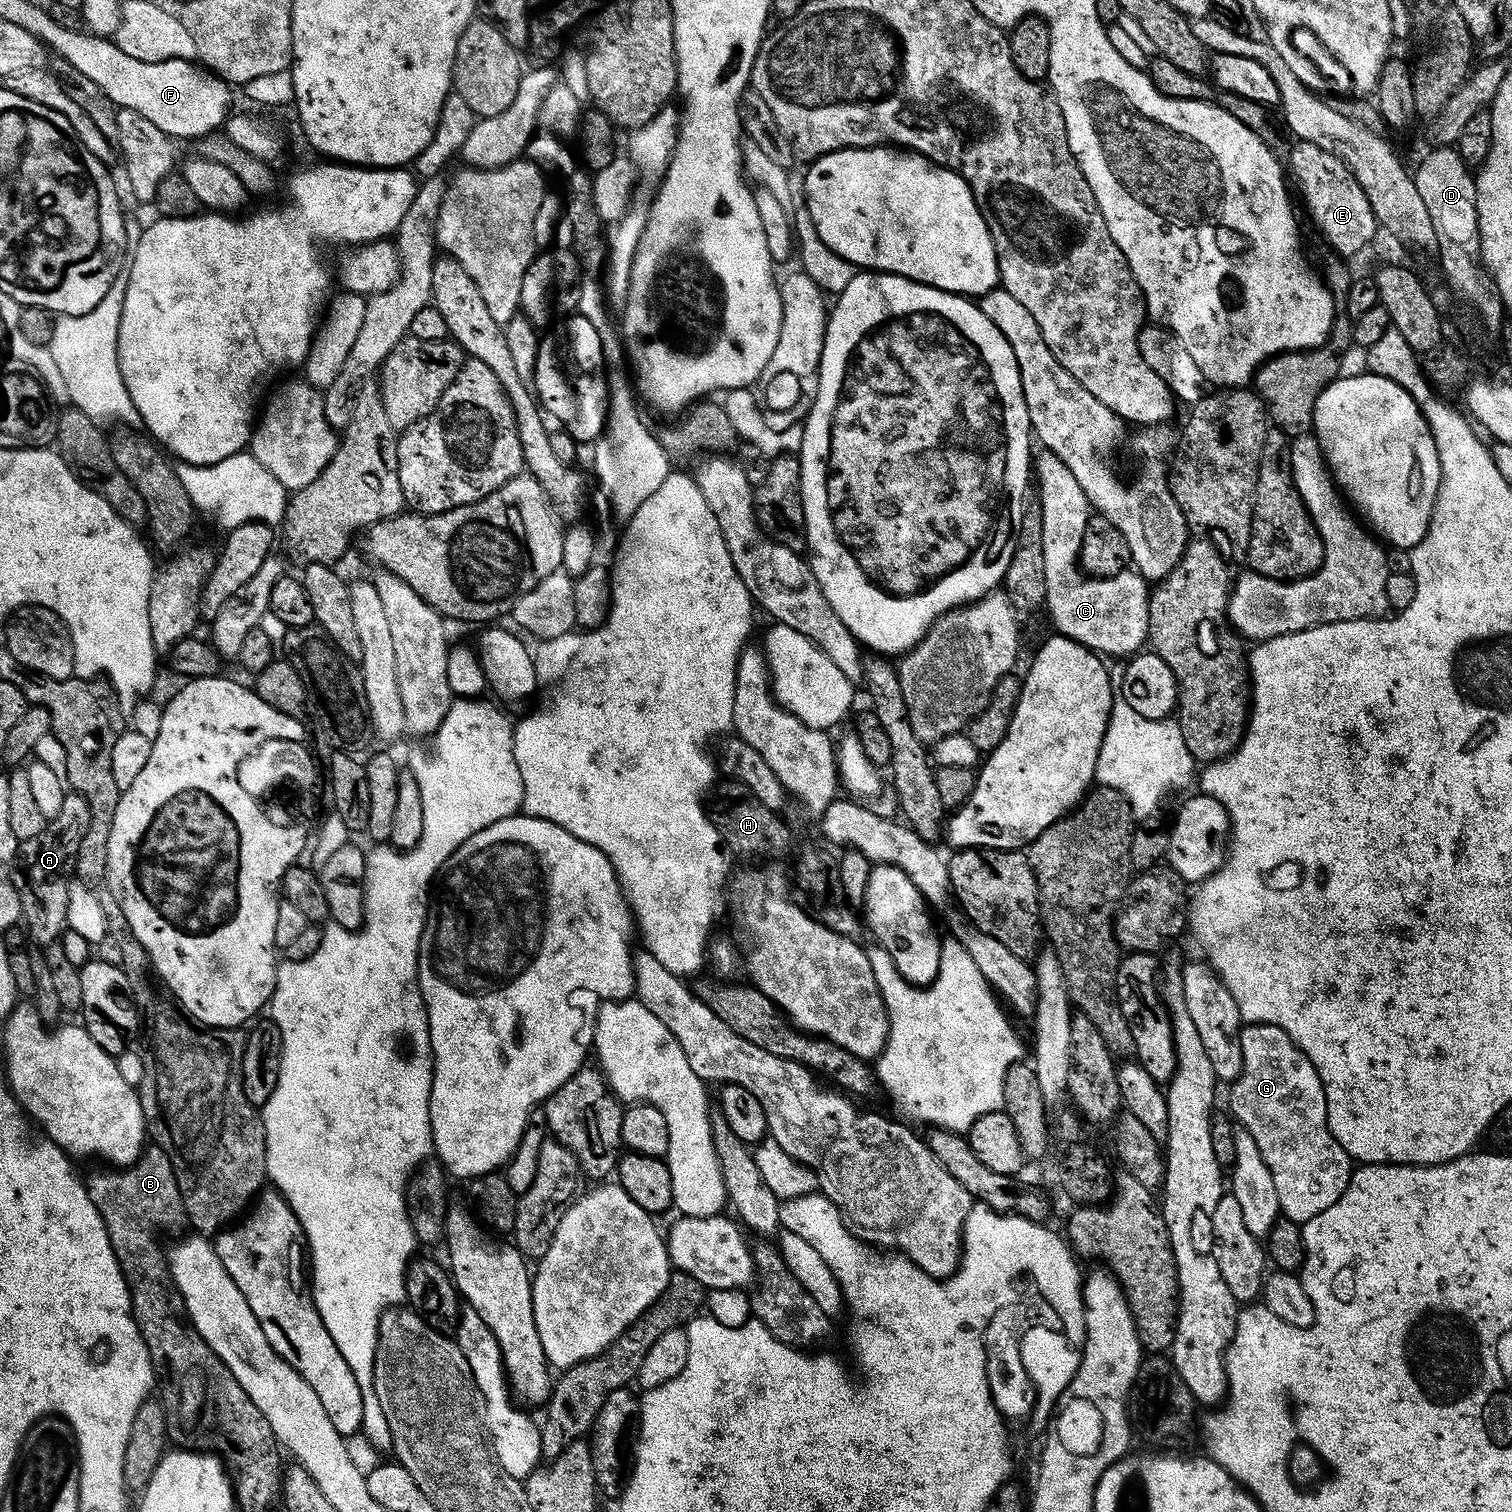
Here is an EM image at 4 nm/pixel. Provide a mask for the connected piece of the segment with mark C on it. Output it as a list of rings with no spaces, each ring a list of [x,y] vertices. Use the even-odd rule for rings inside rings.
[[[1059,458],[1049,459],[1049,464],[1040,468],[1040,501],[1042,520],[1042,553],[1046,562],[1045,605],[1057,633],[1069,636],[1079,644],[1085,644],[1097,654],[1131,657],[1145,647],[1148,639],[1148,593],[1149,585],[1136,570],[1125,570],[1117,576],[1090,576],[1080,566],[1080,543],[1088,528],[1090,505],[1082,486],[1070,474]]]

